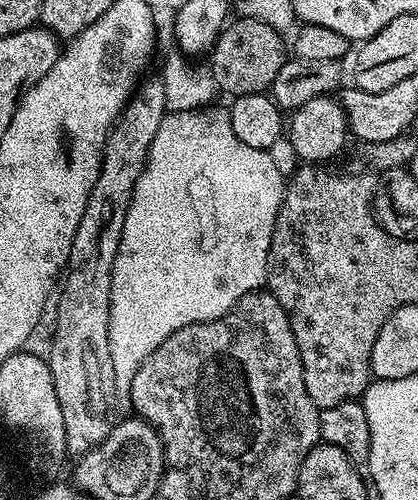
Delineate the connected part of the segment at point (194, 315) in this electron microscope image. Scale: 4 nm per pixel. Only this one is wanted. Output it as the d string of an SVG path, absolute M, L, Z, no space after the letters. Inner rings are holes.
M172 62L165 64L164 74L162 73L164 91L166 92L166 108L169 113L164 115L162 124L158 124L158 136L154 136L154 144L150 144L148 159L142 168L142 176L138 176L134 196L130 200L130 208L126 212L126 224L122 228L122 240L118 244L118 256L114 260L112 279L110 280L108 335L110 336L110 356L114 360L116 388L120 392L131 391L132 381L138 368L142 368L144 361L152 355L154 348L158 348L158 344L162 344L162 340L166 340L166 336L170 336L174 332L178 332L178 328L186 328L190 324L226 317L243 303L247 294L252 293L253 290L261 289L267 283L268 253L274 232L274 220L278 216L278 208L284 199L286 176L295 174L298 169L296 153L288 143L287 137L281 136L278 144L274 144L268 151L249 148L247 144L242 144L242 140L238 140L238 136L234 136L234 128L230 125L227 109L200 110L212 98L213 87L210 85L209 79L204 78L199 78L190 67L175 66Z

